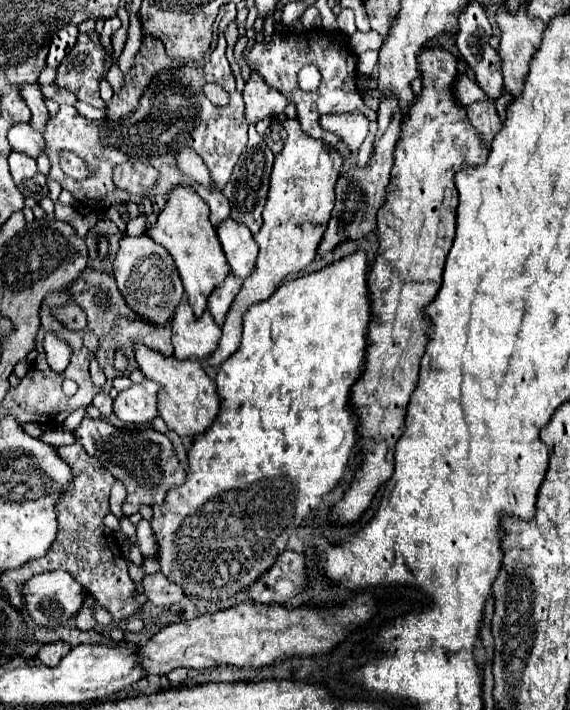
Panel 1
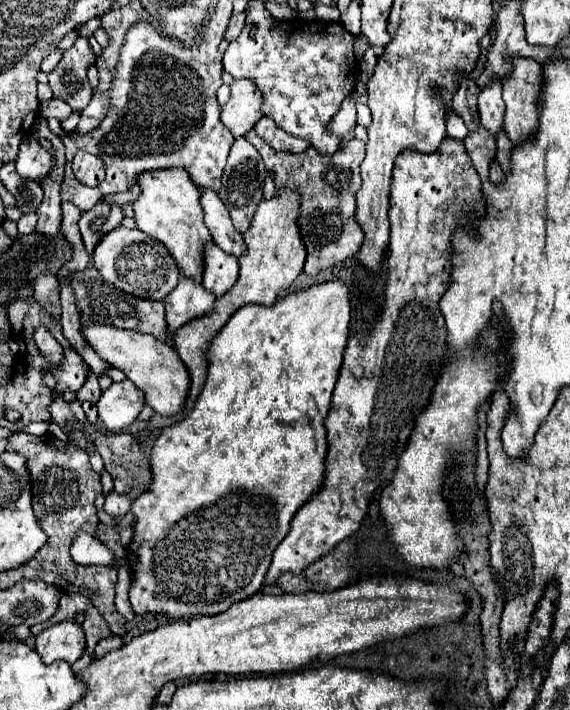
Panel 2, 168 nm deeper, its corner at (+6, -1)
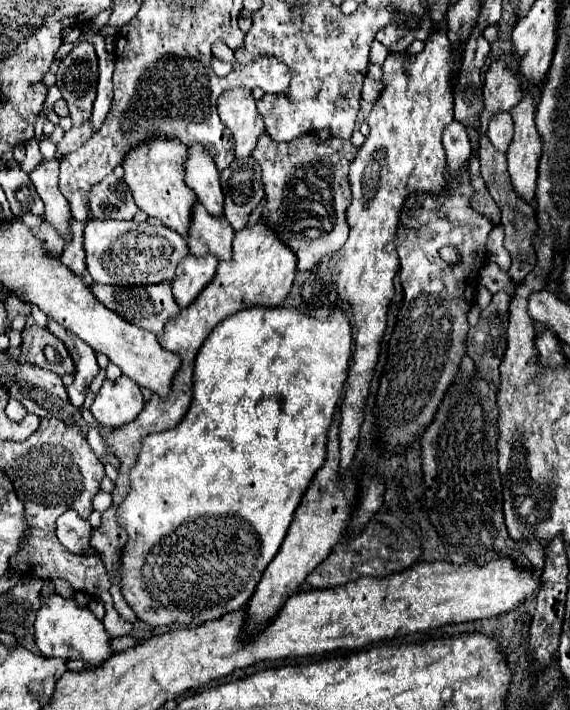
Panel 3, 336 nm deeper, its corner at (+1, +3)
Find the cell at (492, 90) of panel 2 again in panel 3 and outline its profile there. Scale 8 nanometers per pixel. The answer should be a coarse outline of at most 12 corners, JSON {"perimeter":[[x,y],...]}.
{"perimeter":[[497,113],[487,131],[489,141],[507,153],[513,141],[511,113]]}

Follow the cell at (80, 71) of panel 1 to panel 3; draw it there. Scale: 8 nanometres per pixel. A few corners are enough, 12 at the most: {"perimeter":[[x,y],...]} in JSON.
{"perimeter":[[81,41],[59,65],[73,127],[97,93],[95,47]]}

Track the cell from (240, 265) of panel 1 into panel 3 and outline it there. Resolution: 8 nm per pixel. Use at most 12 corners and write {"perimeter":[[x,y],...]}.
{"perimeter":[[187,147],[185,183],[211,215],[223,215],[213,157]]}

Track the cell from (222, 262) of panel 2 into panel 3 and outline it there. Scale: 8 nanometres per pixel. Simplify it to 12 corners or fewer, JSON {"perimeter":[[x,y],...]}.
{"perimeter":[[195,201],[189,253],[231,259],[233,227]]}

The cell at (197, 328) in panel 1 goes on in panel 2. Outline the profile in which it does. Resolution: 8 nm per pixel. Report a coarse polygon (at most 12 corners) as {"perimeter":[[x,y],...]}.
{"perimeter":[[182,277],[164,299],[168,337],[210,315],[216,297]]}

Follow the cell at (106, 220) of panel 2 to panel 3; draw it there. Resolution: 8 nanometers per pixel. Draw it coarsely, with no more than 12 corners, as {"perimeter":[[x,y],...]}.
{"perimeter":[[109,173],[89,193],[95,219],[135,217],[125,181]]}

